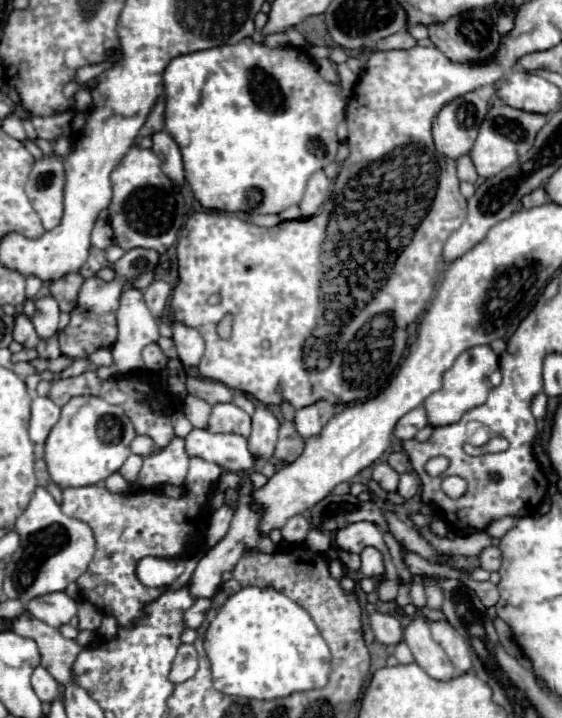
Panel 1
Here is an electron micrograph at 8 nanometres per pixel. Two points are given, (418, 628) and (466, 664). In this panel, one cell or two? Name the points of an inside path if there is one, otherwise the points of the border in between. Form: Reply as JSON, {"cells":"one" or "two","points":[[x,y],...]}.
{"cells":"two","points":[[429,622],[432,638],[444,649],[451,665],[459,673]]}

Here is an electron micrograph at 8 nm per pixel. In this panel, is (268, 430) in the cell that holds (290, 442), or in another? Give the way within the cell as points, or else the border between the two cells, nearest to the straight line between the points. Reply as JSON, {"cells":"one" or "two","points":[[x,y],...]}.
{"cells":"two","points":[[274,460],[274,452],[276,449],[276,444],[278,441],[282,420]]}

